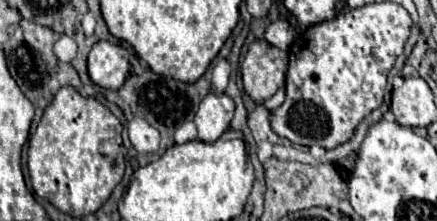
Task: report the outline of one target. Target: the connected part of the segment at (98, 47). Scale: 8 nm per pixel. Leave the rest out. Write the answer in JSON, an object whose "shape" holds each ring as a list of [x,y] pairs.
{"shape":[[[96,41],[88,53],[90,79],[104,89],[120,89],[130,71],[130,53],[124,45]]]}

